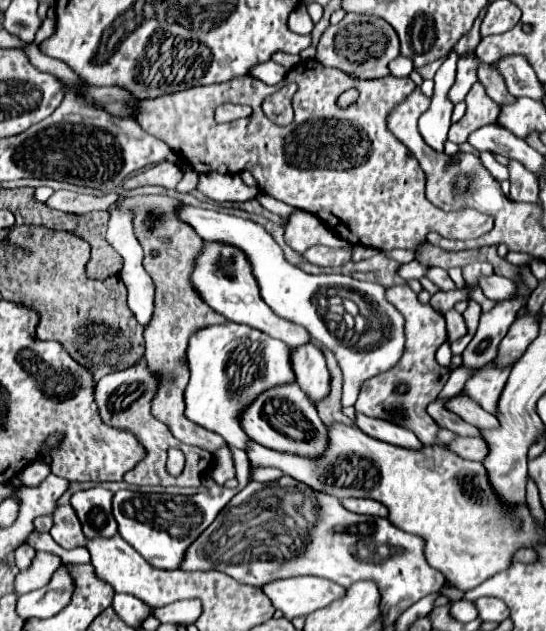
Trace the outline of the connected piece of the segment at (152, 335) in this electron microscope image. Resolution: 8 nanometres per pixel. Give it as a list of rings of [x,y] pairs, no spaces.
[[[58,190],[48,199],[46,204],[52,209],[65,213],[85,214],[94,210],[107,211],[117,201],[124,211],[134,213],[134,233],[144,249],[144,269],[152,277],[156,293],[154,293],[154,313],[150,323],[144,327],[144,341],[146,341],[146,363],[150,373],[160,381],[154,399],[152,399],[152,415],[166,423],[170,433],[188,445],[196,445],[200,449],[206,449],[210,453],[218,451],[224,445],[222,437],[216,437],[216,433],[208,433],[206,429],[200,429],[200,425],[194,425],[184,417],[184,385],[186,373],[188,373],[188,361],[186,361],[186,349],[188,339],[192,333],[208,327],[208,325],[224,325],[230,323],[224,315],[216,313],[212,307],[208,307],[200,293],[192,287],[192,271],[196,267],[196,257],[204,249],[204,241],[198,237],[198,233],[182,221],[178,215],[182,211],[182,201],[168,195],[138,195],[138,197],[119,197],[111,192],[106,195],[86,195],[69,190]]]

